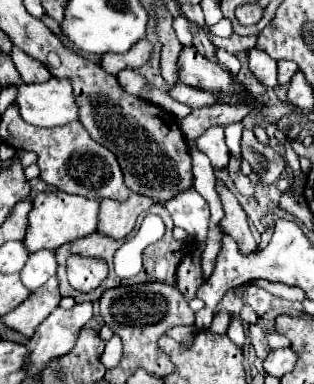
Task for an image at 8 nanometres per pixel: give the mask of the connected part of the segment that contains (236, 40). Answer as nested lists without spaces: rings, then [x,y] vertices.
[[[232,34],[230,38],[218,38],[218,36],[210,36],[210,40],[216,44],[216,48],[224,48],[232,54],[236,52],[246,52],[250,48],[256,46],[256,36],[236,36]]]

